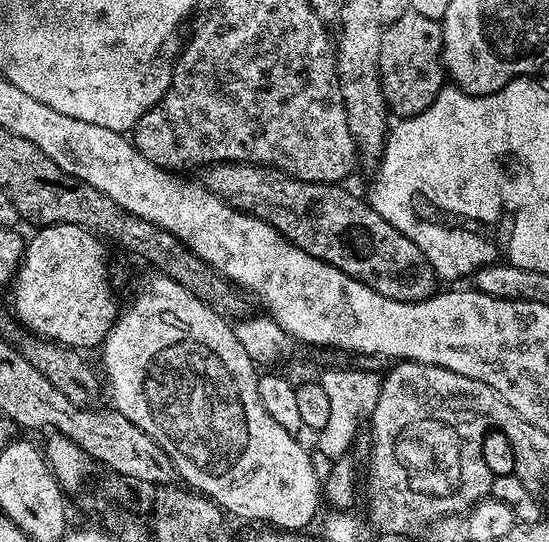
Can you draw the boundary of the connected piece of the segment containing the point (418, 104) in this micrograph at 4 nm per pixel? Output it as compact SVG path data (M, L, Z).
M410 16L401 19L401 29L386 32L381 39L381 86L389 112L394 118L410 119L426 113L435 103L439 91L447 83L447 58L445 55L446 38L441 38L442 26L426 17Z

